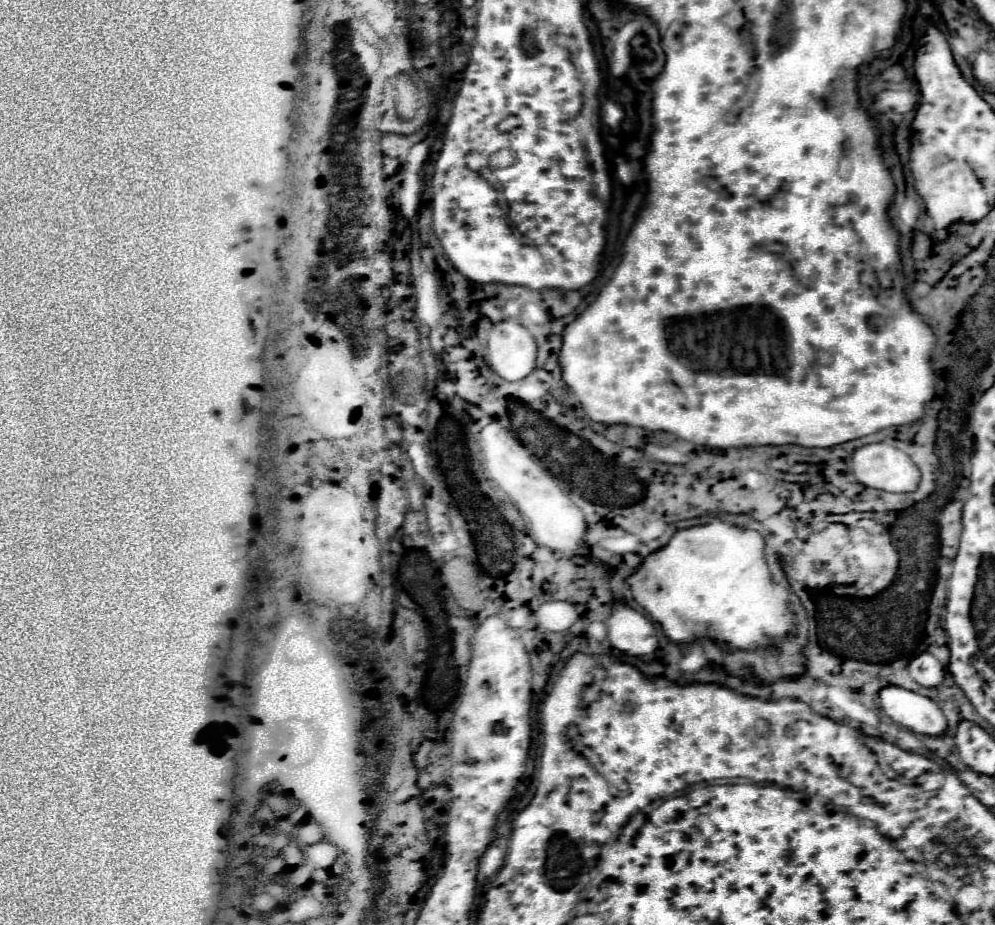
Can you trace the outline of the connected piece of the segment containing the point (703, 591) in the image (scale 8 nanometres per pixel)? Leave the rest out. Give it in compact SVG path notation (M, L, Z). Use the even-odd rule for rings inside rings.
M712 518L712 520L710 520L710 522L706 522L706 524L700 524L700 526L692 526L692 528L684 528L684 530L678 530L678 532L674 532L674 536L672 536L672 538L670 538L670 542L668 542L668 544L666 544L666 546L664 546L664 548L660 548L660 550L656 550L656 552L652 552L652 554L648 554L648 556L646 556L646 558L644 558L644 560L642 560L642 566L640 566L640 568L638 568L638 570L636 570L636 572L634 572L634 574L632 574L632 576L628 576L628 578L626 578L626 582L628 582L628 584L630 584L630 588L632 588L632 594L634 594L634 600L636 600L636 604L638 604L638 606L640 606L640 608L642 608L642 610L644 610L644 612L646 612L646 614L648 614L648 616L650 616L650 618L652 618L652 620L654 620L654 622L658 622L658 624L660 624L660 628L662 628L662 632L664 632L664 636L666 636L666 638L668 638L668 640L670 640L670 642L674 642L674 644L686 644L686 640L696 640L696 638L710 638L710 640L714 640L714 642L716 642L716 644L722 644L722 646L724 646L724 648L726 648L726 650L730 650L730 652L732 652L732 650L772 650L772 648L774 648L774 644L776 644L776 640L778 640L778 638L782 638L782 636L790 636L790 634L794 634L794 628L796 628L796 616L794 616L794 612L792 612L792 608L790 608L790 604L788 604L788 602L786 602L786 600L783 600L783 590L776 590L776 585L775 585L775 584L774 584L774 582L772 582L772 576L770 576L770 570L768 570L768 562L766 562L766 558L764 558L764 548L766 548L766 542L764 542L764 538L762 538L762 534L760 534L760 532L756 532L756 530L750 530L750 528L738 528L738 526L734 526L734 524L730 524L730 522L726 522L726 520L722 520L722 518ZM770 638L772 638L772 648L758 648L758 646L762 646L762 642L770 642Z

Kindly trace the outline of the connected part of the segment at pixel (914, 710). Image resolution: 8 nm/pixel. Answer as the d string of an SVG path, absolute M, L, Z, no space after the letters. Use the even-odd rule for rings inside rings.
M888 686L880 692L880 706L884 716L916 734L938 738L948 730L948 720L938 704L916 692Z

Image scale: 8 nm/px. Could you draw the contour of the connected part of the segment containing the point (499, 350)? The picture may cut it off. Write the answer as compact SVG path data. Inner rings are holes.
M516 320L494 324L488 340L488 356L492 370L504 380L522 380L536 366L536 342Z

